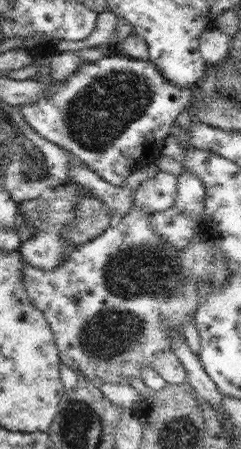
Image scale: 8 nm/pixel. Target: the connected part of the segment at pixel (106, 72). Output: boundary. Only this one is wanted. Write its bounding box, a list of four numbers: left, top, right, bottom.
[18,55,198,186]

